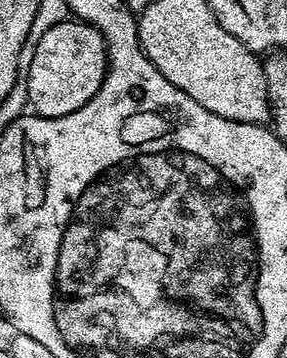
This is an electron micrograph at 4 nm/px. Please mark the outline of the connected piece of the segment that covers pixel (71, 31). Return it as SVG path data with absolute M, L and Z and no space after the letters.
M64 21L51 25L42 35L36 36L32 47L33 56L30 59L28 56L23 82L29 94L28 106L36 114L58 119L83 109L83 105L99 93L105 73L109 70L109 53L105 38L89 23Z

